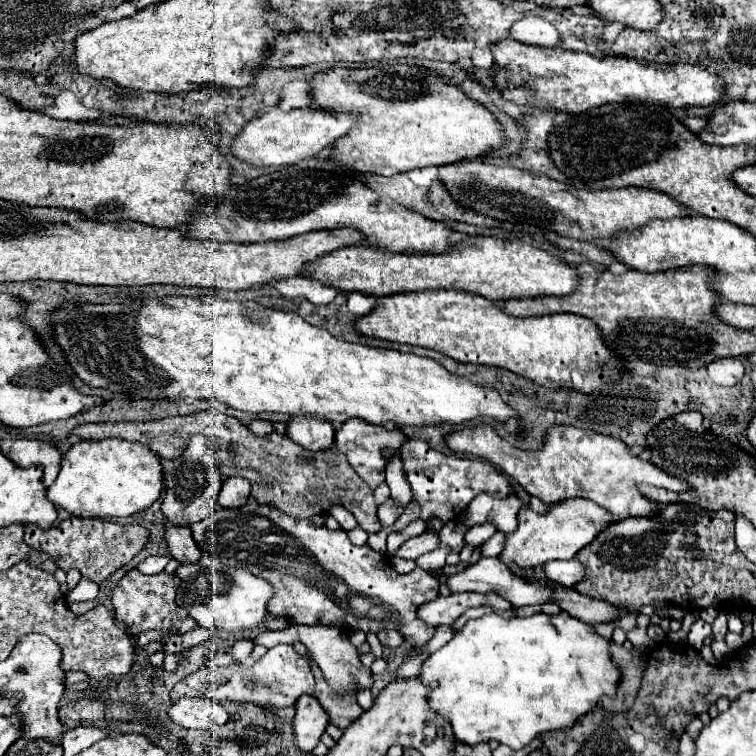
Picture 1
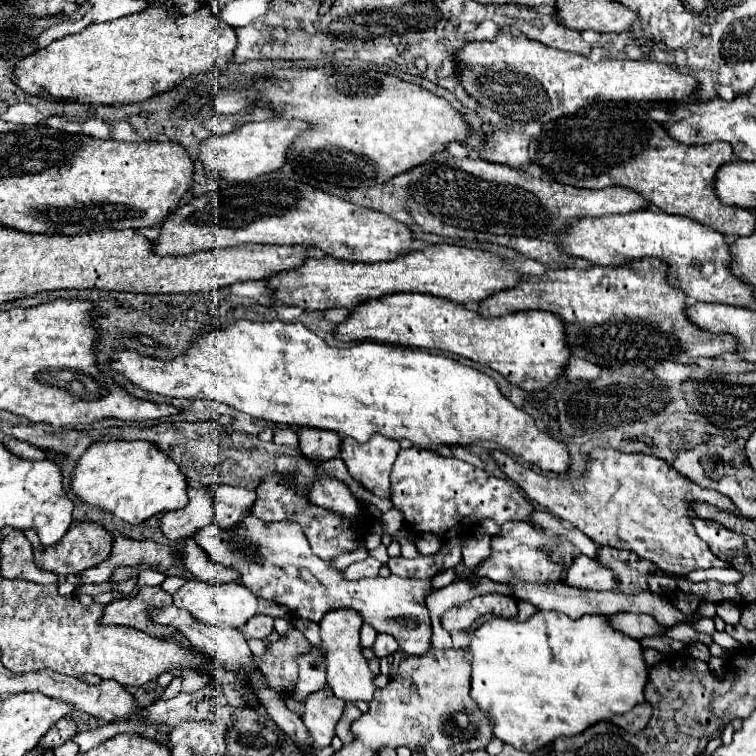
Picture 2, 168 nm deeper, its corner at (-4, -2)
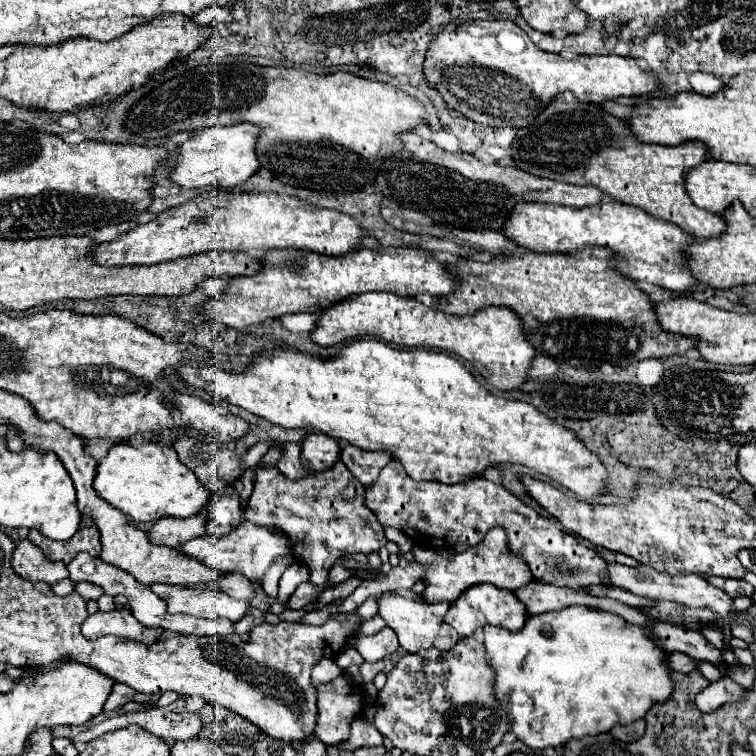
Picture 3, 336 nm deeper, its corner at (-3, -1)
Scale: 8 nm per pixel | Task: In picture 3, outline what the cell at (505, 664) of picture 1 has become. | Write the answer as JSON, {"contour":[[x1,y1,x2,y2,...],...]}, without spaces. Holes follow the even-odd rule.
{"contour":[[568,606,568,608,558,610,558,612,546,612,546,614,530,616,526,620,524,628,518,630,518,632,510,632,510,630,504,630,500,626,486,624,484,626,484,646,486,646,488,668,494,674,494,694,504,704,504,708,508,712,508,718,510,718,508,730,520,742,524,742,532,750,542,750,542,748,548,748,548,746,556,748,556,746,562,746,570,738,582,738,582,736,588,736,588,734,608,732,614,724,630,724,630,722,634,722,638,718,644,718,652,704,668,700,668,696,672,694,670,668,666,664,666,654,662,652,662,648,654,644,652,636,642,626,628,624,624,618,620,618,620,616,612,614,612,612,604,612,604,610,596,610,596,608,586,608,586,606]]}

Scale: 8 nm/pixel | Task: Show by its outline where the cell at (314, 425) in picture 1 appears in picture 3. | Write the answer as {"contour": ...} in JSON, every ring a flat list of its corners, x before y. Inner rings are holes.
{"contour":[[310,432,302,442,302,462,310,472,324,472,340,458,338,442,324,432]]}

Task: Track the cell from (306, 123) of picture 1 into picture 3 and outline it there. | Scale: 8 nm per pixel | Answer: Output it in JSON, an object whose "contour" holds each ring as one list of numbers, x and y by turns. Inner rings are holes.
{"contour":[[250,122,234,126,212,126,198,130,192,138,180,144,180,160,172,172,172,180,182,188,204,188,204,186,224,186,234,188,244,184,260,168,256,142,262,128]]}

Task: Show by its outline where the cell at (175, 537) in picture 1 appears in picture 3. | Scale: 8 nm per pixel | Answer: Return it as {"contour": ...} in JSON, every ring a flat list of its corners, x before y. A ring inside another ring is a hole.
{"contour":[[228,572,228,574,218,576,218,586,228,596,236,596,240,600,250,600,254,596,254,588,250,580,246,580,246,576,242,576,240,572,232,572,232,574]]}

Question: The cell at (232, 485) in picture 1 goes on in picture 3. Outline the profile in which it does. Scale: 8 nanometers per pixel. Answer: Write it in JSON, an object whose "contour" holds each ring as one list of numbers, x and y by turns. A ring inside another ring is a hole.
{"contour":[[222,488,210,496,210,512,206,534,210,536,226,536,234,526,242,522,242,498,232,488]]}

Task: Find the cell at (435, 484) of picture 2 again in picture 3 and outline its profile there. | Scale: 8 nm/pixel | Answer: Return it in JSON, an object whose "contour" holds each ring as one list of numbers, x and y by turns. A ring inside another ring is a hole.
{"contour":[[392,460,382,468,378,482,366,488,366,506,374,510,380,524,398,528,414,544,424,548,454,546,458,542,476,546,490,528,502,526,508,532,510,550,530,564,536,580,568,586,578,592,582,586,606,584,606,562,592,548,582,546,570,532,560,530,552,518,540,516,502,484,494,484,484,476,460,484,440,484,436,480,416,482,406,476,400,460]]}

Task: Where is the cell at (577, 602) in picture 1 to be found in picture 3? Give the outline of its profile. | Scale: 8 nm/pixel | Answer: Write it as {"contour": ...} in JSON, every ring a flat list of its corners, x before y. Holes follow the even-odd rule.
{"contour":[[656,622,654,626,646,626,648,632,656,636,656,642,662,646,664,652,684,652,690,658,696,660,708,660,712,664,720,664,722,656,720,650,714,648,700,632,690,632,682,630,678,626,666,624,666,622]]}

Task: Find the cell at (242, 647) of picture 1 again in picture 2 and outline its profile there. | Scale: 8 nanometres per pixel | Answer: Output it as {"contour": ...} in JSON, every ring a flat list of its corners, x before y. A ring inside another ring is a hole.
{"contour":[[255,615,251,621,241,629,245,639,267,639,273,633,273,619,265,615]]}

